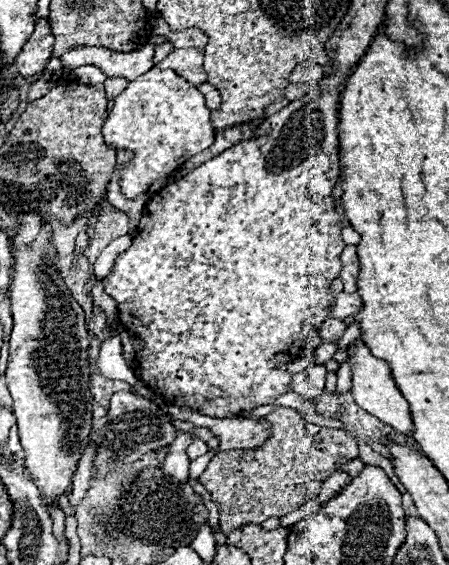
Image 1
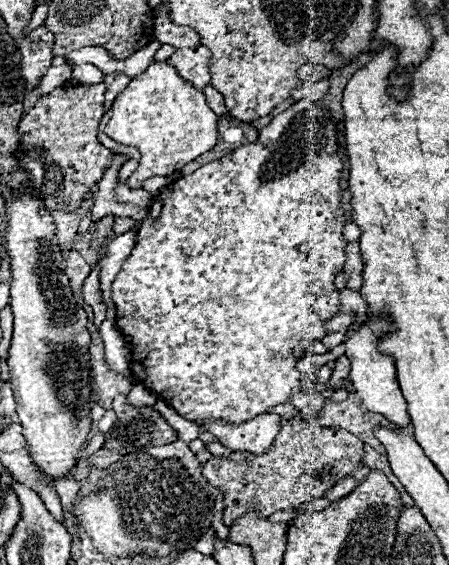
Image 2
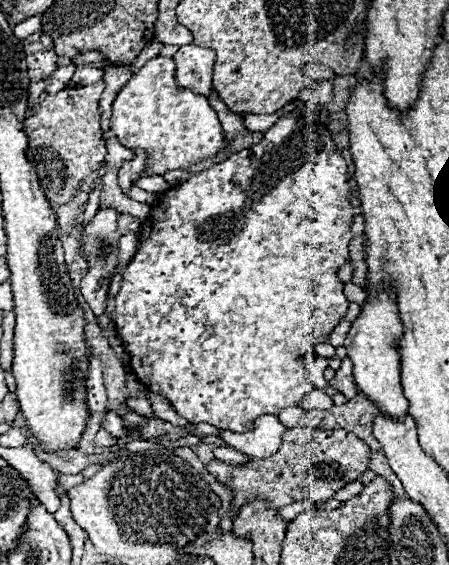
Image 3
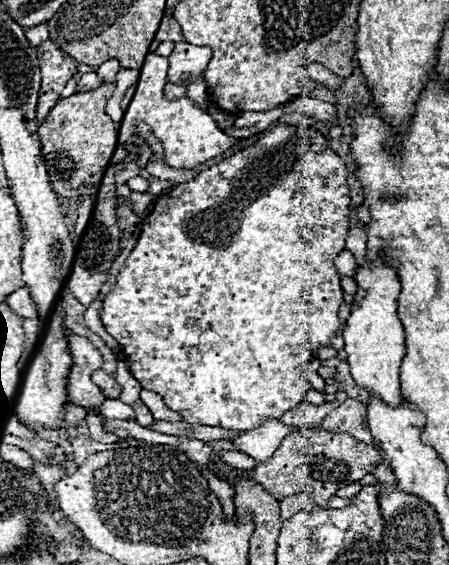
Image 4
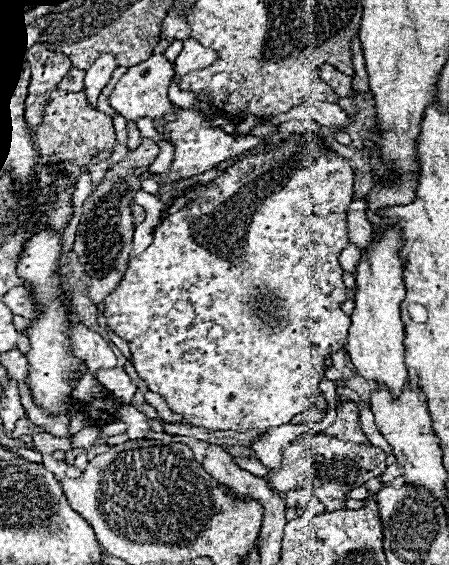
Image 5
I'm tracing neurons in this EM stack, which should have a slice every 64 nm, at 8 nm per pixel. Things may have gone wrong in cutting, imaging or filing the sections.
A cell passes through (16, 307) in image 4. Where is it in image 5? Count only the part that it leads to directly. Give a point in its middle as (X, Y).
(19, 300)

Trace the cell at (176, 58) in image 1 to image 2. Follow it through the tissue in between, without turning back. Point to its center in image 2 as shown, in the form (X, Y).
(192, 63)

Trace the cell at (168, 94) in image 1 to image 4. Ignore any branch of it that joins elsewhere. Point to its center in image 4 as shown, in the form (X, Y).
(190, 136)

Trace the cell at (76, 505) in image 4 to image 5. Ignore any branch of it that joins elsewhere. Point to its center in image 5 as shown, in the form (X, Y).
(150, 503)

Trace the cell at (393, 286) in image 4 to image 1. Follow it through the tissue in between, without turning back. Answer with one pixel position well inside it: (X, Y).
(374, 390)

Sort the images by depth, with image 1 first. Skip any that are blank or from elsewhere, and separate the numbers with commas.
1, 2, 3, 4, 5

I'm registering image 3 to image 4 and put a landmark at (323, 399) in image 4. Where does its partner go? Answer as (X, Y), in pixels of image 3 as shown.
(328, 400)

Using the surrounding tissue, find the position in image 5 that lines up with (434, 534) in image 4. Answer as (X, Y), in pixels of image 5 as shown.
(436, 535)

